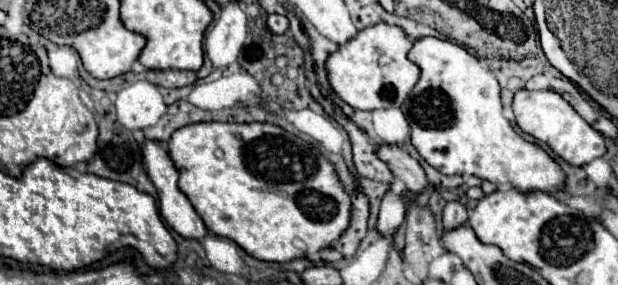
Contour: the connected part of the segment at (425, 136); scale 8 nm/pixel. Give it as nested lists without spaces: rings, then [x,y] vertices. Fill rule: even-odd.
[[[439,38],[417,40],[409,50],[409,60],[421,68],[421,76],[419,82],[409,92],[407,100],[401,104],[401,110],[411,126],[411,144],[427,164],[437,168],[441,174],[473,174],[493,184],[511,184],[521,192],[531,192],[531,190],[551,192],[563,186],[565,174],[555,164],[555,160],[537,144],[523,140],[513,130],[509,120],[503,116],[499,82],[483,60],[469,54],[461,46]]]

